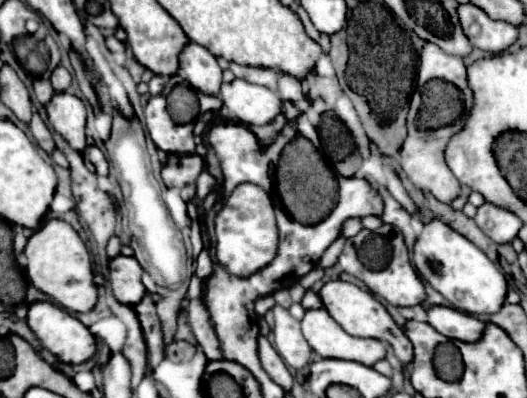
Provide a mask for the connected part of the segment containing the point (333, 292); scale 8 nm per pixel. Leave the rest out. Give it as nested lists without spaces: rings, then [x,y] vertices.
[[[328,281],[322,291],[318,293],[322,303],[324,303],[324,309],[330,313],[330,317],[350,335],[354,337],[372,337],[372,339],[380,339],[384,343],[388,343],[396,357],[406,365],[410,363],[412,359],[412,343],[410,339],[404,335],[402,327],[398,327],[394,323],[394,319],[390,317],[390,313],[384,309],[384,305],[380,301],[374,299],[374,295],[366,289],[360,289],[358,285],[352,285],[352,283],[346,283],[346,281]]]

